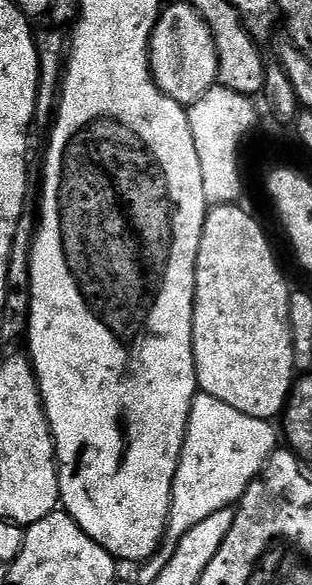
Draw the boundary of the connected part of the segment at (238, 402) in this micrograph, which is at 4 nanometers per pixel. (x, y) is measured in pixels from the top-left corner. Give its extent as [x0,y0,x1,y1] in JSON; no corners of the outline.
[193,203,295,421]

